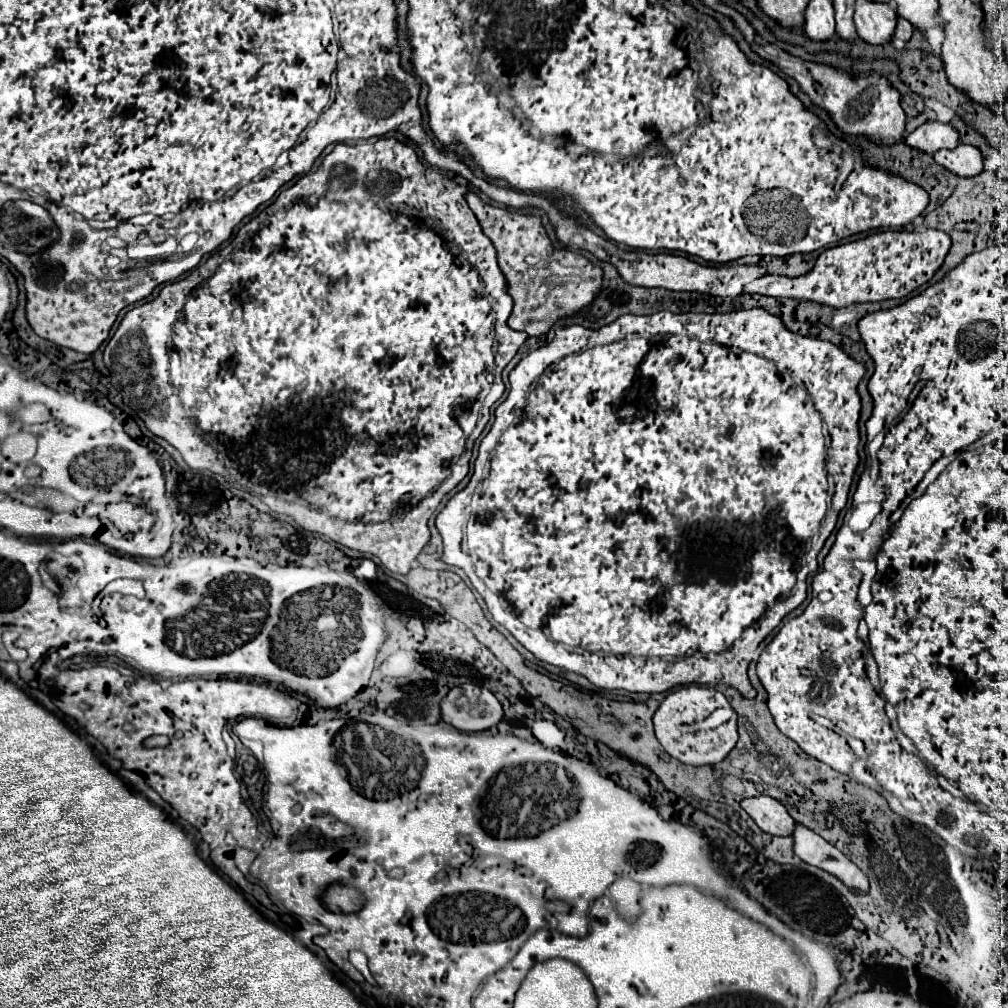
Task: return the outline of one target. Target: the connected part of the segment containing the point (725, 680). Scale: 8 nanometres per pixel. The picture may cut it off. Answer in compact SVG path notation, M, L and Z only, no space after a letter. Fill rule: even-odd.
M749 308L749 310L739 310L739 312L727 312L727 314L671 314L671 312L663 310L663 312L657 312L657 314L651 314L651 316L623 314L615 322L611 322L607 326L601 326L601 328L585 328L581 324L559 326L555 330L555 338L549 344L545 344L545 346L533 350L531 354L527 354L525 358L521 358L519 364L511 370L509 374L511 385L509 396L503 404L499 404L495 408L495 424L489 430L489 434L481 440L479 456L475 460L475 472L473 472L467 488L457 492L435 518L435 526L437 526L437 530L443 538L443 562L447 562L449 566L461 568L469 578L473 578L473 574L477 574L477 578L481 578L481 586L473 586L473 588L483 596L493 620L497 624L505 626L537 660L543 660L547 664L553 664L553 666L565 668L569 672L581 674L591 684L595 684L597 688L653 694L653 692L667 692L675 686L689 686L689 684L707 684L707 686L725 684L725 686L733 686L735 690L739 690L745 698L755 698L755 688L751 686L751 682L747 678L747 666L753 660L753 652L767 638L767 634L773 628L777 628L779 622L805 600L805 588L807 588L805 578L807 578L809 572L817 570L817 552L821 550L823 542L831 534L841 508L847 504L851 478L853 478L855 466L859 462L859 452L857 452L857 446L859 446L859 428L857 428L859 412L853 412L853 406L851 406L853 400L851 398L859 398L857 384L859 384L863 372L865 372L865 368L859 362L851 360L835 344L823 342L819 338L809 338L809 336L789 332L779 316L769 314L763 308ZM817 412L821 414L821 420L829 426L831 446L829 446L828 454L825 446L823 446L821 420L819 420ZM827 471L833 476L833 480L837 482L833 502L829 504L829 510L827 510Z

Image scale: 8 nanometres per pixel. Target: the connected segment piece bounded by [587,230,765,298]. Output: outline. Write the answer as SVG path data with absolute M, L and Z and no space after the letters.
M587 232L587 252L591 252L595 258L603 262L611 262L619 276L631 284L631 286L647 286L647 288L665 288L665 290L687 290L687 292L705 292L713 296L739 296L743 286L749 284L751 280L759 278L765 274L763 268L759 266L729 266L729 268L713 268L713 266L703 266L687 256L677 256L677 254L649 254L643 250L627 250L611 240L605 240L597 236L595 232Z

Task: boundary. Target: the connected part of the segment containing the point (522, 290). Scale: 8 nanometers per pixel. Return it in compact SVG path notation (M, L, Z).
M473 192L467 194L467 202L479 220L483 234L497 250L499 268L507 278L507 292L513 298L513 312L507 322L513 330L539 336L545 334L557 318L571 316L591 304L601 286L601 268L593 266L589 260L571 250L555 248L543 230L541 218L515 214L505 208L493 208L483 204Z

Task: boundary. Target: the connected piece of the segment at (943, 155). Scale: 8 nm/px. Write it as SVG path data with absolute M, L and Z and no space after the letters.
M959 144L953 150L937 150L933 158L957 176L975 176L983 170L983 156L973 144Z

